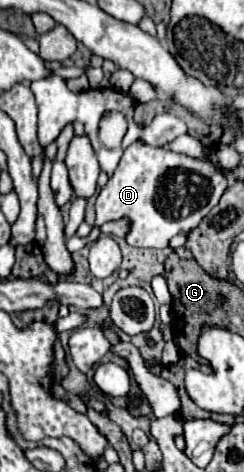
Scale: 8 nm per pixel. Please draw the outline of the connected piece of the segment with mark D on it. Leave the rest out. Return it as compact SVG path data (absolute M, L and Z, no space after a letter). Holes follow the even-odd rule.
M136 140L124 150L118 168L96 198L96 226L126 218L130 222L130 230L126 232L126 242L130 246L166 248L176 234L194 230L218 204L226 188L226 176L214 170L212 164L178 156L168 146L154 148ZM164 176L166 184L162 184Z

